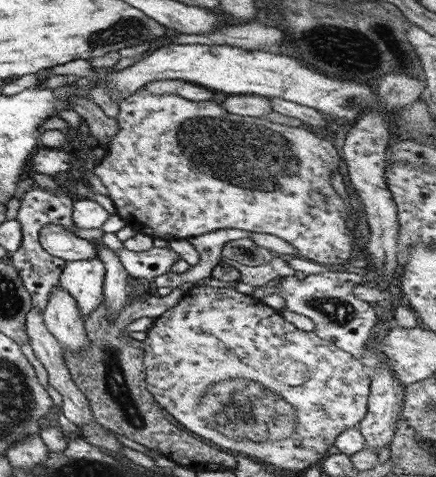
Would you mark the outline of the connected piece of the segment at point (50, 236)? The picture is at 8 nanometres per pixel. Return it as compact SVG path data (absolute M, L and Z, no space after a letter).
M46 223L39 234L42 248L65 261L84 260L97 254L95 244L82 239L56 223Z

